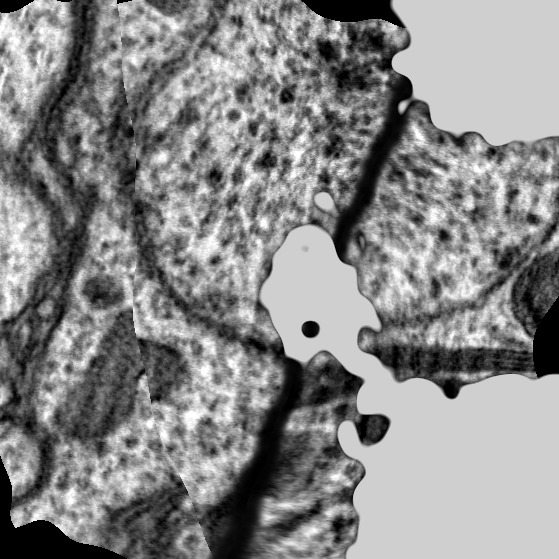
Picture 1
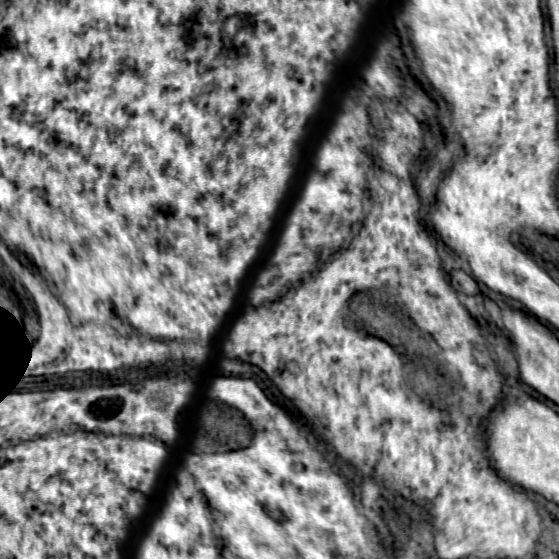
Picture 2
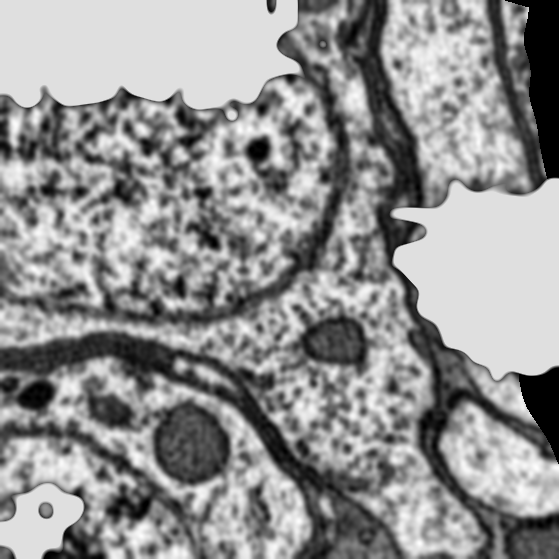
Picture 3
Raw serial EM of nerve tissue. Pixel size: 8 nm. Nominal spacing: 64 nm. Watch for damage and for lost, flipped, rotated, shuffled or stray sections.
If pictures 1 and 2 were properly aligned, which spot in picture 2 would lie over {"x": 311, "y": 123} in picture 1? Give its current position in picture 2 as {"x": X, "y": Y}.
{"x": 265, "y": 112}

